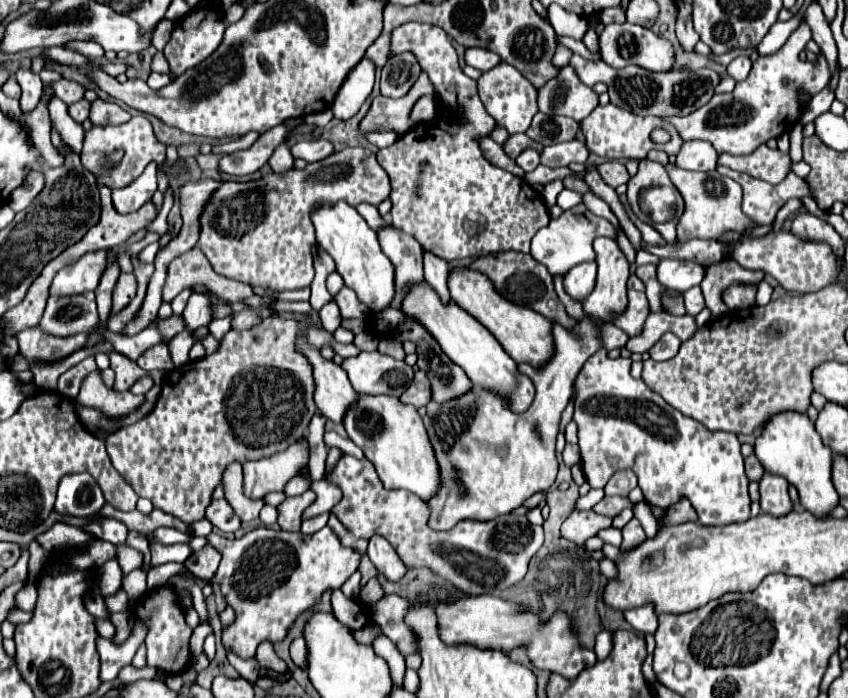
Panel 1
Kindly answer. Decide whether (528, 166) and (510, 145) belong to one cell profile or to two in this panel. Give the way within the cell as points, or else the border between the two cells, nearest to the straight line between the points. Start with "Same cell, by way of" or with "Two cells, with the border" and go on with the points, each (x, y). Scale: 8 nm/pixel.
Two cells, with the border (515, 159), (517, 159), (519, 157), (519, 154), (521, 154), (521, 152), (524, 152), (527, 148), (534, 148), (538, 152), (538, 155), (540, 155)

